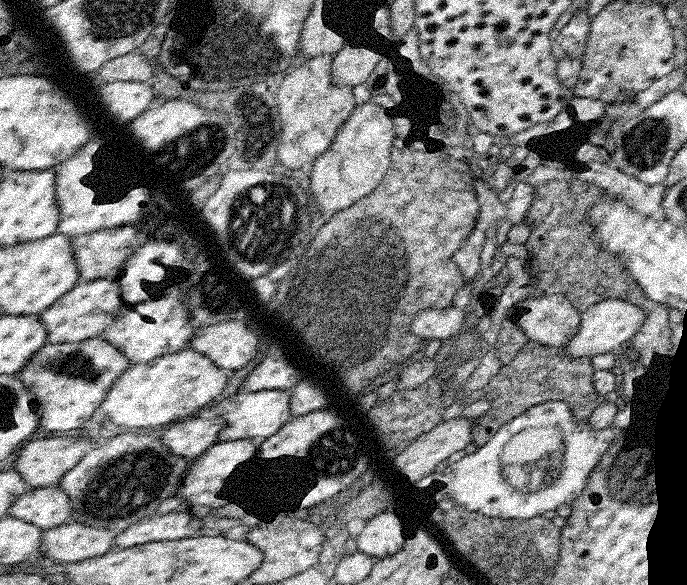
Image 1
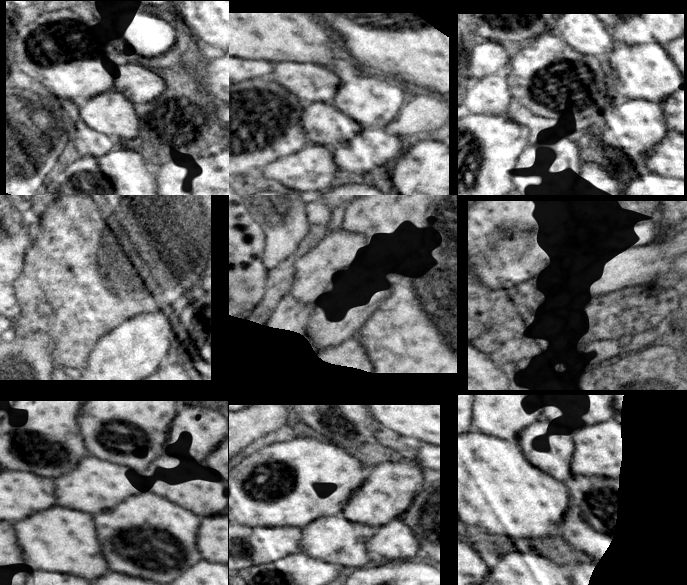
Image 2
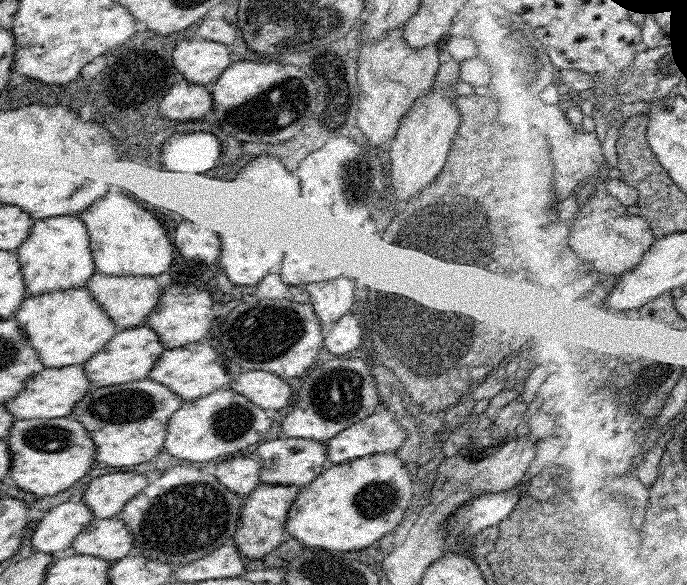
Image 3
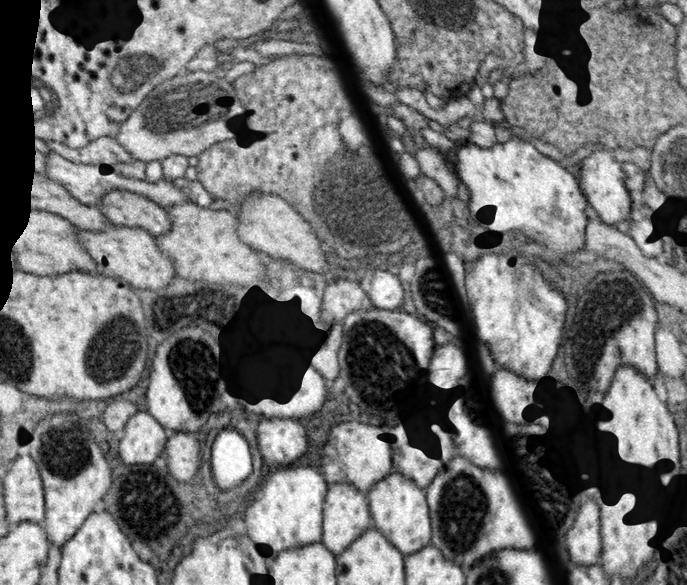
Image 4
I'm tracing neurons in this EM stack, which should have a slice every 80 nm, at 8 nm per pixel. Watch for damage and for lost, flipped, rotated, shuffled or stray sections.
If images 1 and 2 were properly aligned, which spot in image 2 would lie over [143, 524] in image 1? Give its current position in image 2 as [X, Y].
[236, 76]

